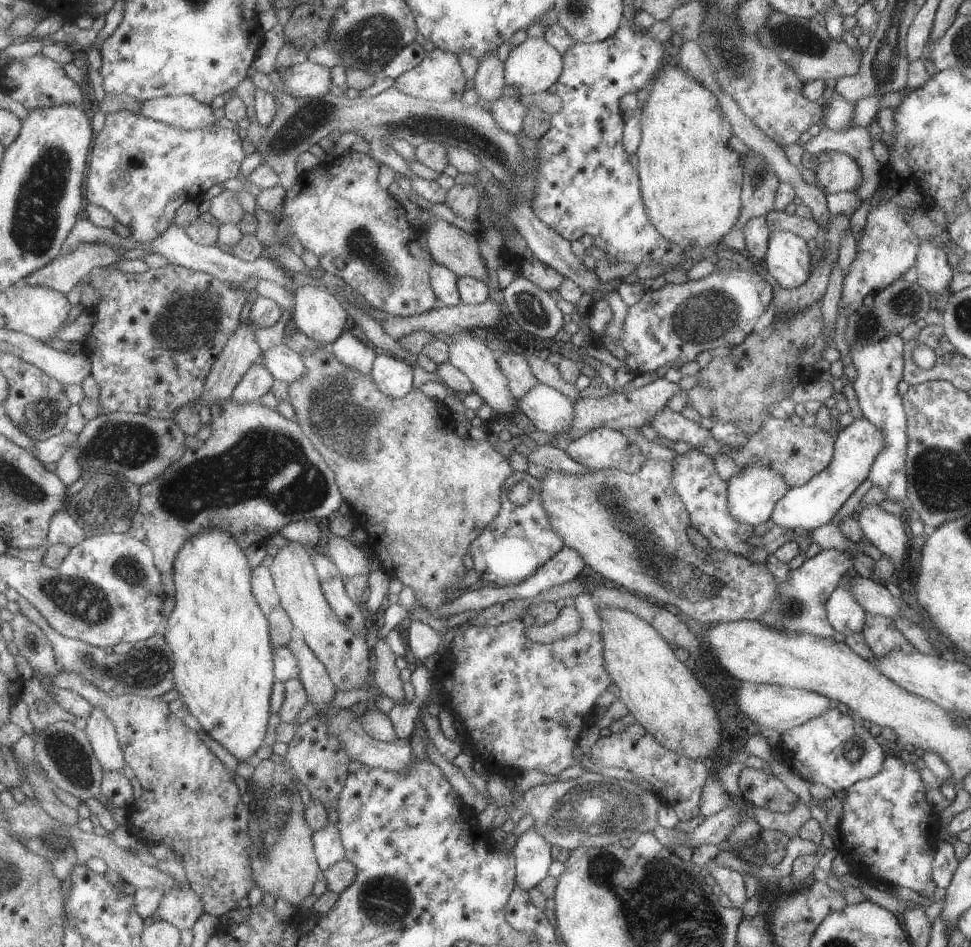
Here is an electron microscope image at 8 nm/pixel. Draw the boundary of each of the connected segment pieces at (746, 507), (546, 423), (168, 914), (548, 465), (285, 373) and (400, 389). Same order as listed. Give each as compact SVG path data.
M745 465L739 467L737 472L727 481L727 506L731 516L755 527L762 522L769 522L775 503L790 489L784 478L773 468L773 465Z
M541 382L519 404L537 429L552 435L569 431L576 417L575 403L560 390Z
M189 883L173 889L163 897L157 909L157 917L166 920L177 928L191 929L205 914L206 908L201 895Z
M548 444L539 446L526 458L529 463L535 463L548 470L561 471L577 476L587 474L589 470L572 456L569 456L566 450Z
M284 342L268 348L263 352L263 356L263 364L280 381L292 383L302 374L305 374L304 358Z
M381 354L375 359L372 375L385 394L401 398L415 389L413 363L407 357L400 359L389 354Z

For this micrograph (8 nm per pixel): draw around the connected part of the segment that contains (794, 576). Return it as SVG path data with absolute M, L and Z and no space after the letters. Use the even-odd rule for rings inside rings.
M861 538L860 541L854 542L850 551L847 549L821 550L815 556L808 559L805 558L799 568L790 571L788 574L790 578L788 578L787 582L780 582L779 580L776 580L777 598L774 598L771 606L760 616L758 621L761 621L763 625L789 633L809 633L818 637L833 637L835 631L827 620L824 602L827 600L827 597L831 594L831 592L835 590L838 580L852 568L852 559L854 556L858 553L864 554L863 539L865 538Z

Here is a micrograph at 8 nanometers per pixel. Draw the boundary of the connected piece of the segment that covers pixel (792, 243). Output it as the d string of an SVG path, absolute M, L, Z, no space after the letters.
M773 231L768 236L763 260L767 272L782 289L794 289L809 276L809 260L806 242L789 231Z

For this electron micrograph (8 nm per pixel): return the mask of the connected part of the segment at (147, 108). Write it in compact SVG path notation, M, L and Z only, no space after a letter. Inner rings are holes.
M169 95L143 103L141 115L182 129L202 129L219 122L215 109L191 95Z

